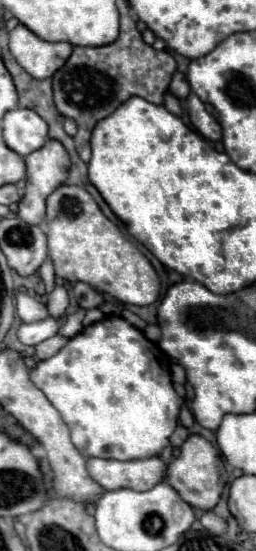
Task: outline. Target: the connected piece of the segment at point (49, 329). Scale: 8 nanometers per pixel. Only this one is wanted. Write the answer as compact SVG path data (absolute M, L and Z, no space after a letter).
M46 317L42 321L34 321L34 323L22 323L18 327L18 339L24 345L38 345L40 341L54 337L58 333L58 329L64 325L66 317Z

